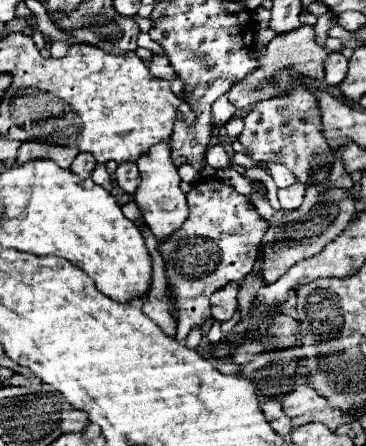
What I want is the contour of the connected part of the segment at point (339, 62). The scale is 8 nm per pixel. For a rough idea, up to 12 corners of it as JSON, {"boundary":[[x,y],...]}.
{"boundary":[[330,53],[324,63],[326,81],[340,85],[348,73],[348,59]]}

